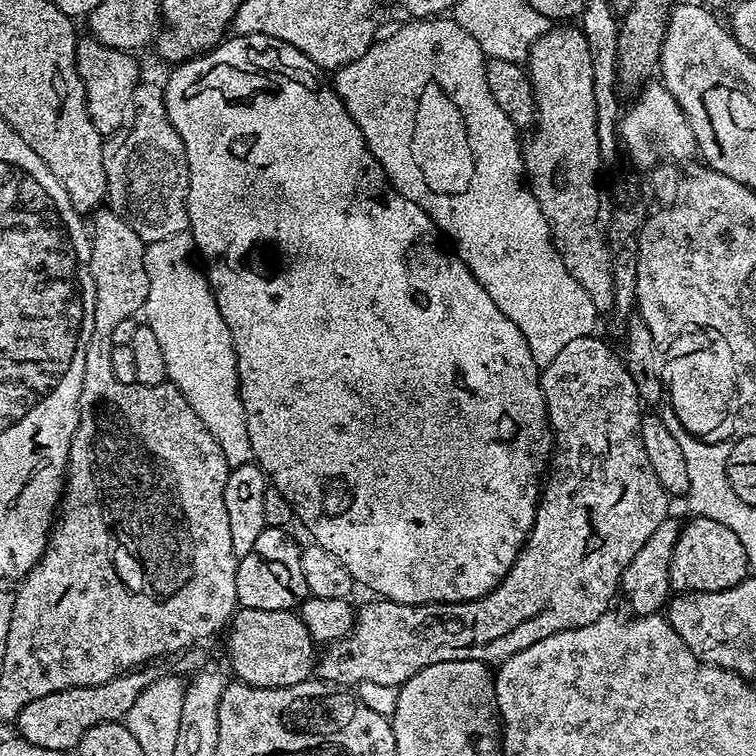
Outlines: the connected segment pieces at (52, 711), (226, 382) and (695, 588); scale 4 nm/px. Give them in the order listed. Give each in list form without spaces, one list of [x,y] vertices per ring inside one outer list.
[[[133,670],[93,688],[67,688],[46,694],[46,698],[34,698],[34,702],[22,706],[14,722],[15,735],[34,746],[67,753],[67,748],[75,749],[95,724],[123,721],[138,694],[142,694],[153,679],[153,673],[148,673],[148,670]]]
[[[179,232],[147,245],[144,269],[146,278],[150,278],[150,290],[146,294],[142,320],[154,330],[162,346],[171,387],[186,398],[190,410],[202,418],[202,426],[214,434],[214,442],[222,446],[229,469],[253,463],[250,430],[246,430],[246,410],[240,397],[234,342],[218,310],[208,277],[194,259],[192,233]]]
[[[693,515],[689,524],[685,523],[678,534],[678,542],[672,551],[670,566],[668,567],[668,586],[673,593],[681,592],[717,592],[730,590],[730,586],[738,586],[738,582],[749,579],[750,569],[746,550],[742,541],[732,533],[728,527],[713,522],[711,518]]]

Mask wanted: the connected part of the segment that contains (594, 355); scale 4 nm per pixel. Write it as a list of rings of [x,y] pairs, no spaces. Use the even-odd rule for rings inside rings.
[[[593,334],[574,338],[574,342],[569,342],[559,354],[554,358],[554,362],[543,365],[540,373],[540,389],[546,402],[548,411],[548,422],[554,433],[554,443],[550,463],[546,469],[546,475],[542,480],[540,499],[536,501],[536,517],[534,526],[528,531],[528,540],[524,543],[524,548],[518,554],[514,566],[506,574],[504,580],[493,592],[486,594],[477,600],[464,600],[461,604],[403,604],[393,600],[383,598],[372,598],[372,601],[364,609],[355,613],[352,630],[341,640],[335,640],[327,645],[319,653],[314,664],[314,672],[319,679],[328,681],[329,684],[341,686],[355,686],[361,682],[378,682],[382,686],[396,688],[404,684],[418,670],[426,670],[426,666],[434,666],[438,662],[458,662],[459,660],[477,660],[489,666],[499,666],[508,660],[518,650],[526,650],[526,646],[534,646],[534,642],[542,642],[542,638],[550,638],[550,634],[558,634],[567,628],[581,628],[590,626],[590,622],[598,622],[598,618],[609,615],[612,599],[617,599],[622,570],[630,566],[630,558],[642,550],[642,545],[658,526],[662,526],[664,520],[669,519],[668,503],[670,497],[665,492],[664,487],[658,482],[658,477],[654,474],[650,466],[650,458],[646,458],[646,450],[642,446],[642,434],[640,433],[640,417],[642,415],[642,405],[640,391],[634,386],[634,378],[630,378],[628,367],[624,365],[621,353],[616,352],[604,340],[599,340],[599,335]]]

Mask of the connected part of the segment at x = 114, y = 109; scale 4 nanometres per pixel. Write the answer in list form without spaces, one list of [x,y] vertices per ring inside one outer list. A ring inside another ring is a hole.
[[[91,38],[76,41],[76,73],[82,78],[86,94],[86,106],[94,130],[105,138],[112,138],[125,127],[130,116],[132,99],[137,84],[141,83],[140,68],[131,51],[111,48]]]

